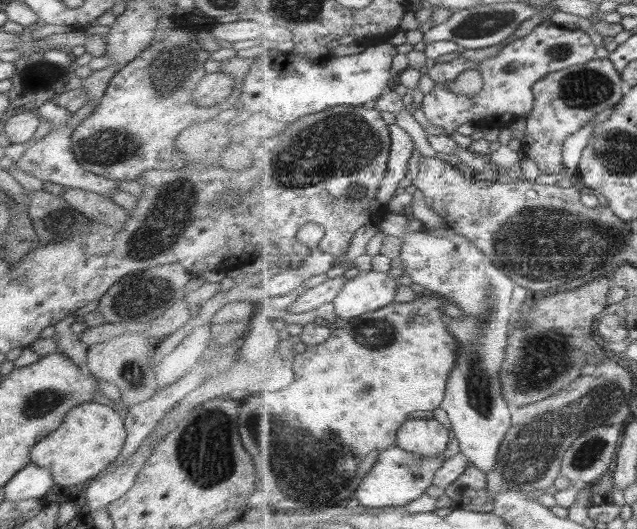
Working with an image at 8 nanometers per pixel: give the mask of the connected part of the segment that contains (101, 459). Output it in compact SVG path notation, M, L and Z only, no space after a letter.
M82 402L66 412L55 432L37 442L30 451L30 460L41 468L47 468L54 483L64 488L93 480L113 464L123 450L127 438L123 415L105 404Z

